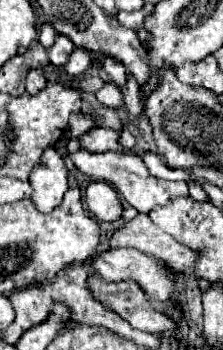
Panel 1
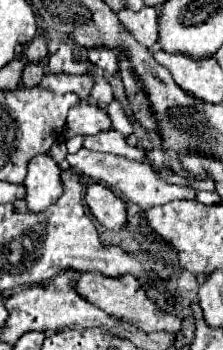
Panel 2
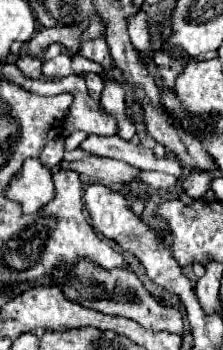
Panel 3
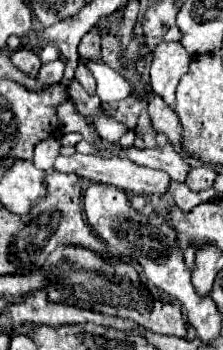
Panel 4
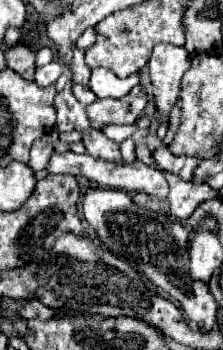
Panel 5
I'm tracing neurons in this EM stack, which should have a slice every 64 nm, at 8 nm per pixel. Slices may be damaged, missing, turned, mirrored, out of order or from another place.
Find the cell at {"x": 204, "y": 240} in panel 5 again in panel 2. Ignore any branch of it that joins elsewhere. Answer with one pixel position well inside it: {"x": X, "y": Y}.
{"x": 219, "y": 311}

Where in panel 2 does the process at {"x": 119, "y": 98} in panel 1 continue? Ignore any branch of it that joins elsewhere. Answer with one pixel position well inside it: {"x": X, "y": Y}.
{"x": 103, "y": 92}

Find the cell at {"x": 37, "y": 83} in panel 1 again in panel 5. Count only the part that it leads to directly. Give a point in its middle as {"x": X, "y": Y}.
{"x": 20, "y": 60}

